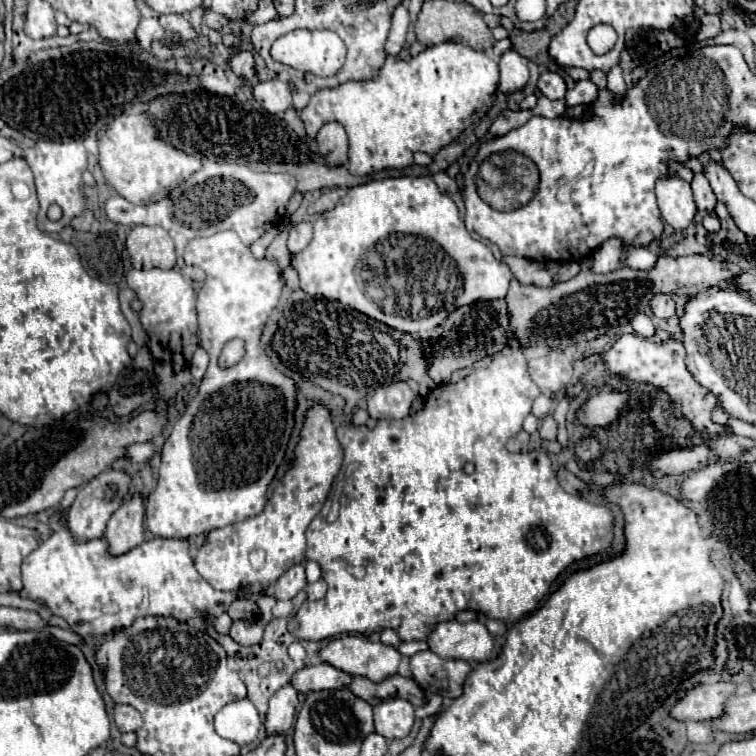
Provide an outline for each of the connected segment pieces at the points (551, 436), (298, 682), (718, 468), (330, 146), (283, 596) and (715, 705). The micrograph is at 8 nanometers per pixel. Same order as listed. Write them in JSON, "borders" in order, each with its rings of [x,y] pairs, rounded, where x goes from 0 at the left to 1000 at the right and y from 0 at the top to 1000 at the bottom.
{"borders":[[[[724,550],[724,553],[718,553],[718,558],[716,558],[716,563],[713,563],[713,574],[716,574],[716,579],[718,582],[734,582],[737,579],[737,558],[734,558],[734,553],[731,550]]],[[[414,878],[403,881],[401,886],[393,886],[385,894],[385,905],[393,915],[414,915],[414,913],[448,913],[456,910],[464,902],[464,894],[443,886],[438,878]]],[[[954,606],[951,611],[940,614],[940,619],[930,619],[930,624],[919,624],[901,640],[901,661],[906,664],[925,664],[933,661],[933,656],[940,651],[940,646],[948,640],[951,630],[956,630],[964,622],[972,622],[978,616],[975,608]]],[[[433,161],[419,177],[422,201],[433,209],[435,217],[459,214],[459,177],[448,161]]],[[[393,746],[390,751],[382,751],[358,778],[358,786],[366,794],[385,794],[393,783],[403,780],[406,767],[403,767],[403,751],[401,746]]],[[[948,902],[927,905],[909,913],[909,918],[888,937],[893,952],[946,952],[956,944],[956,929],[972,915],[972,905]]]]}

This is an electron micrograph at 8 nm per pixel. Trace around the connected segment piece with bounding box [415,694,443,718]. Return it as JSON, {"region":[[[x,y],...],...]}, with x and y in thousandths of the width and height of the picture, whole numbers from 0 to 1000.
{"region":[[[570,918],[570,921],[565,923],[565,929],[549,939],[549,947],[552,947],[552,950],[562,950],[562,947],[567,947],[567,944],[578,944],[581,937],[583,937],[583,929],[586,929],[586,923],[583,923],[581,918]]]}

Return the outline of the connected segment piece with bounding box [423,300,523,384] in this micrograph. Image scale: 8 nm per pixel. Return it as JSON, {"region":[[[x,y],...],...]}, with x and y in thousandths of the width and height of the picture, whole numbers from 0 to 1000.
{"region":[[[634,397],[620,405],[607,405],[602,413],[591,418],[583,434],[586,434],[586,442],[565,447],[567,455],[560,463],[560,471],[567,479],[565,495],[575,503],[575,508],[586,508],[589,503],[594,505],[602,489],[647,476],[655,468],[660,468],[665,460],[681,460],[681,463],[692,460],[684,444],[673,439],[673,413],[671,413],[668,397]]]}

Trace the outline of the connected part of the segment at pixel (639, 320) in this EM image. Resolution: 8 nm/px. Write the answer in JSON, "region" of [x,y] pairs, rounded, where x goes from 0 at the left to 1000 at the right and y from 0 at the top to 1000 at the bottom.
{"region":[[[843,415],[840,421],[837,421],[837,437],[840,437],[840,442],[845,442],[845,444],[856,444],[856,447],[861,447],[861,444],[866,444],[866,431],[864,431],[864,423],[856,418],[856,415]]]}

